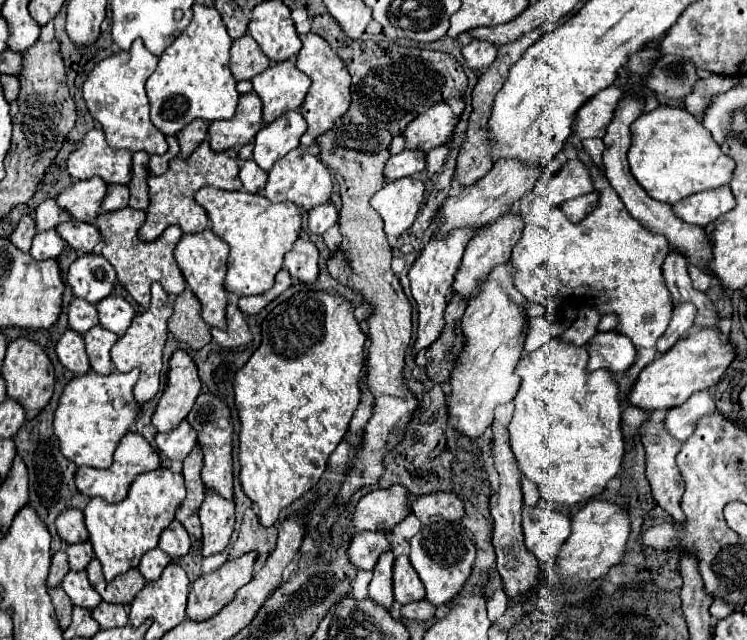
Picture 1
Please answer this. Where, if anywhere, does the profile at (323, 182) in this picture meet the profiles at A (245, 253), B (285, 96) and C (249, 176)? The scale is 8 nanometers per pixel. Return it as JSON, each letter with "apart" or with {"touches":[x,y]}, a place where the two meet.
{"A":{"touches":[283,201]},"B":"apart","C":{"touches":[266,182]}}

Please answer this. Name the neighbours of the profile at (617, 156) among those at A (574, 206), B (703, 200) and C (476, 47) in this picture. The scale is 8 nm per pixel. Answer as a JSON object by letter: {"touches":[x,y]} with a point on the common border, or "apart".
{"A":"apart","B":{"touches":[685,220]},"C":"apart"}

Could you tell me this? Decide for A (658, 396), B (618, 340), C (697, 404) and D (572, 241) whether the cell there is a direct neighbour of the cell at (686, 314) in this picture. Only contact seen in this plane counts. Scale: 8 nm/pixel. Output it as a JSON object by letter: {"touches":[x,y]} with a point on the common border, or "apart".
{"A":{"touches":[674,343]},"B":"apart","C":"apart","D":{"touches":[664,331]}}

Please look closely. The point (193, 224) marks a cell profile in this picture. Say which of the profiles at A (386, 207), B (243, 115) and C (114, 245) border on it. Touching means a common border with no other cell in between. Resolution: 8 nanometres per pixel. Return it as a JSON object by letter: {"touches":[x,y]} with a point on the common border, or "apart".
{"A":"apart","B":{"touches":[217,150]},"C":{"touches":[157,236]}}

